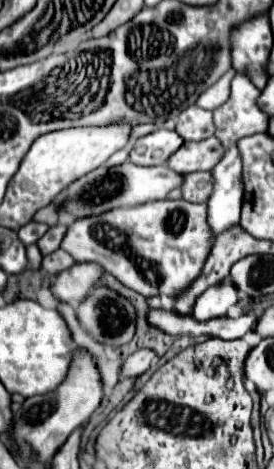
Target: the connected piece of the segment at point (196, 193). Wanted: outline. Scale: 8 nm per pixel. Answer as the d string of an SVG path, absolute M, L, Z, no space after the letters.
M197 171L185 175L185 185L181 187L183 199L191 203L205 203L213 193L213 175L211 171Z

